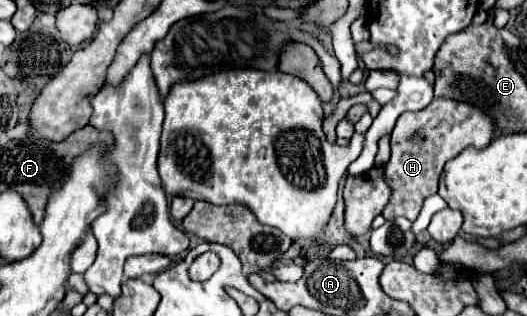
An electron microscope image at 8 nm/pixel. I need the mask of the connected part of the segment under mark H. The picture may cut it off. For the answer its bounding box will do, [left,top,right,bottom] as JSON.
[381,98,493,222]

